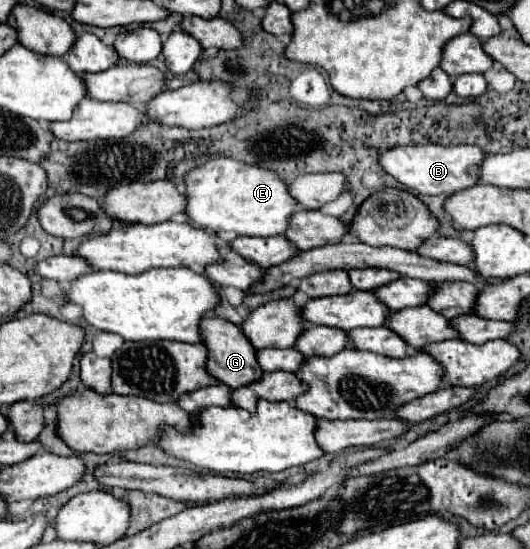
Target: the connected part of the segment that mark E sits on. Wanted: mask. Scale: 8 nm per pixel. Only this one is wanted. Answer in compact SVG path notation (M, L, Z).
M213 158L191 170L185 176L185 194L187 214L195 226L213 232L237 232L241 236L285 234L291 214L299 208L295 198L289 194L289 184L279 178L279 174L235 158Z

